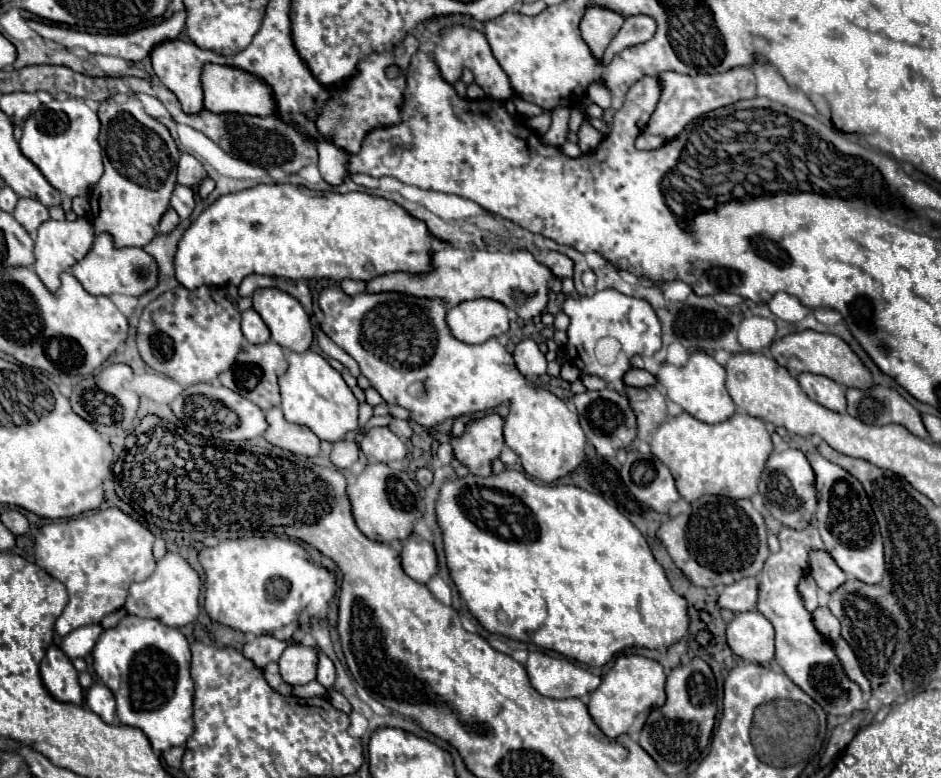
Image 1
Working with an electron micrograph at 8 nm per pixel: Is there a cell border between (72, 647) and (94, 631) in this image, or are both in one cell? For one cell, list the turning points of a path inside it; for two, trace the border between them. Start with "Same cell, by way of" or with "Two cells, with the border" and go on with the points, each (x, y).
Same cell, by way of (83, 638)

